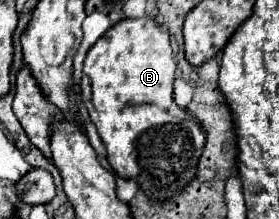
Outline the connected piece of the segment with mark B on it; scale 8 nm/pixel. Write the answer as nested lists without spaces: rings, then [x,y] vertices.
[[[149,16],[117,22],[91,46],[83,64],[83,78],[91,82],[87,108],[107,148],[107,160],[117,176],[135,176],[151,202],[169,200],[191,184],[207,140],[203,126],[195,122],[193,128],[193,116],[173,100],[175,70],[169,34]]]

